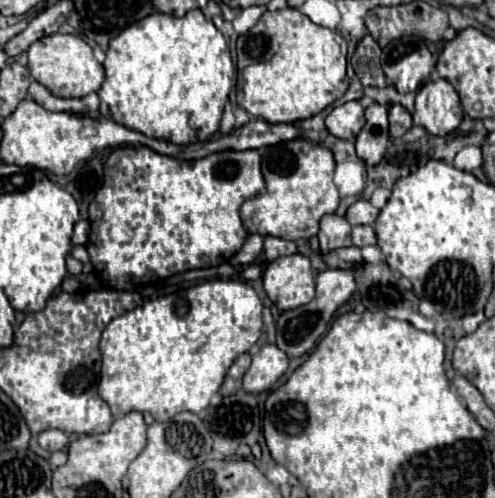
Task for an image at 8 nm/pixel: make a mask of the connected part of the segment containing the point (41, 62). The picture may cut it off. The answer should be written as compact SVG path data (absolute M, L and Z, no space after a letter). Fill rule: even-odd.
M54 33L38 39L28 49L28 69L32 77L58 97L84 97L104 83L104 67L94 59L92 47L76 35Z

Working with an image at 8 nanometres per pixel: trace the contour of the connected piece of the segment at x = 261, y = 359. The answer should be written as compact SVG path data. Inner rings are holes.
M264 345L244 375L244 391L258 395L272 389L288 369L288 357L276 345Z

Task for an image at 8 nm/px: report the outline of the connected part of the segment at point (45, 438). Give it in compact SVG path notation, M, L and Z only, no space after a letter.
M48 429L48 431L42 431L38 437L38 445L42 449L48 449L48 451L60 451L68 445L68 435L64 431L58 431L58 429Z

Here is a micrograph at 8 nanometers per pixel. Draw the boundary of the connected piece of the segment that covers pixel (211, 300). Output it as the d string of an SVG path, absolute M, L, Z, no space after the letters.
M204 281L180 293L146 301L144 305L116 317L102 333L102 377L100 397L106 401L114 417L130 411L150 413L156 421L168 421L180 411L200 413L210 405L210 397L218 393L232 361L246 353L262 335L262 301L250 285L238 281Z

